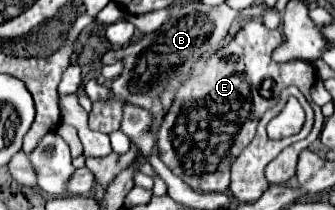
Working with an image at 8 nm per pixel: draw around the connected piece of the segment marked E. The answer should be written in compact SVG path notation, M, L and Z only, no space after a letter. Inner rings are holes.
M252 19L236 33L236 37L222 51L218 51L218 55L214 55L208 61L208 67L204 69L204 73L190 77L176 91L176 101L168 109L164 123L158 131L156 147L158 147L158 155L164 161L164 165L174 175L178 175L184 183L188 183L192 189L204 191L204 193L212 193L212 191L224 193L228 189L228 185L230 185L228 171L230 171L232 159L236 159L238 153L242 153L242 149L250 143L250 139L256 133L258 121L262 119L262 113L266 113L270 107L276 105L282 89L286 89L288 85L296 85L310 101L310 89L316 83L316 69L312 67L312 63L306 63L306 61L290 61L284 65L274 63L270 59L270 53L280 43L282 43L282 35L278 29L272 31L264 23L260 23L260 19ZM192 151L208 151L208 155L194 157L194 155L190 155ZM194 159L202 159L202 163L198 163L198 167L194 167L194 163L192 163Z

